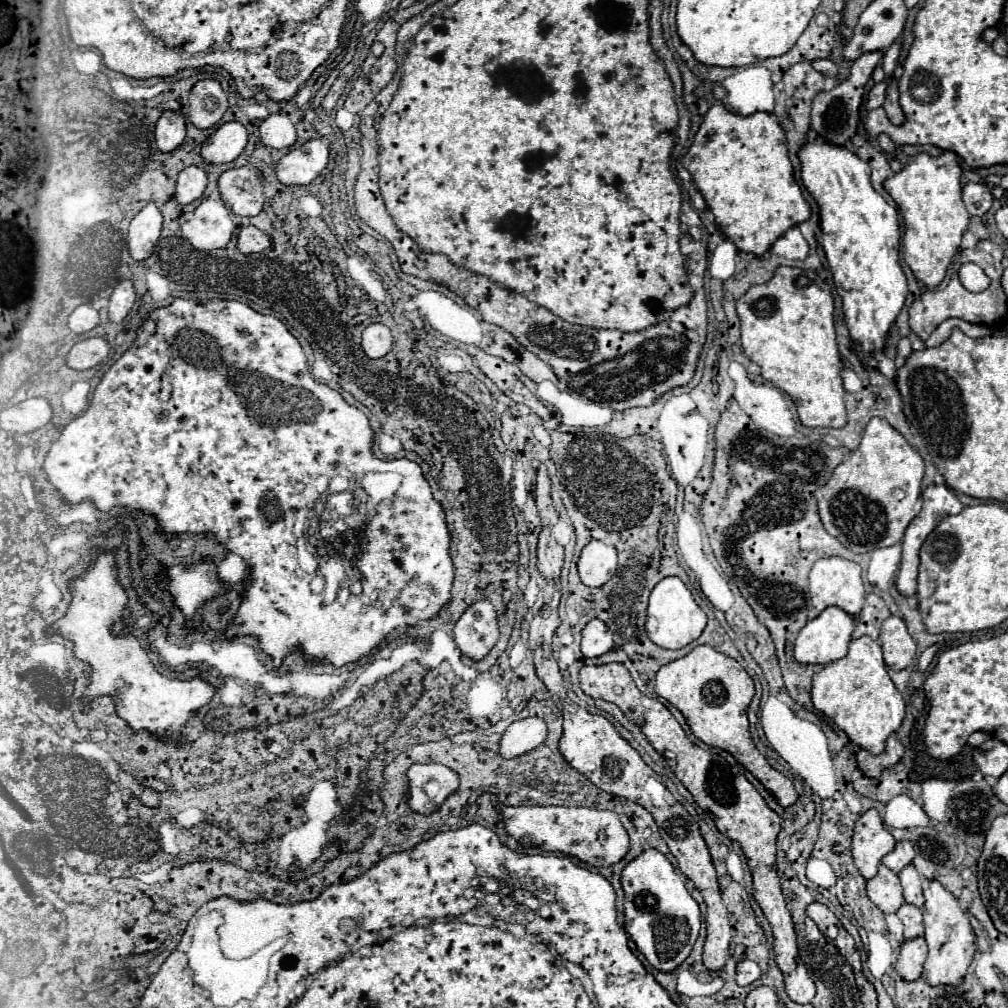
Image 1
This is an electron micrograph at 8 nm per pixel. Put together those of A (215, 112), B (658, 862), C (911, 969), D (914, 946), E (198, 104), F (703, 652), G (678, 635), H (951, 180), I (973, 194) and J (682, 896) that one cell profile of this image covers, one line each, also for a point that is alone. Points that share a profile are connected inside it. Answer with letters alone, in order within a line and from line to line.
A E
B J
C D
F
G
H
I

